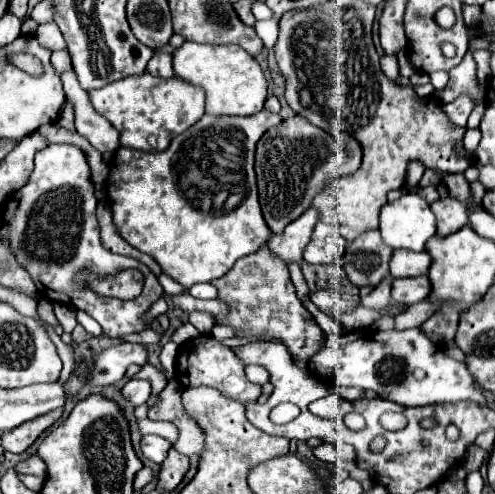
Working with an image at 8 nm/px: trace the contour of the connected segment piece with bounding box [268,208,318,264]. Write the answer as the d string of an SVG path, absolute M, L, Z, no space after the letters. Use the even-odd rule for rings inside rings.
M310 208L298 220L288 224L282 234L274 236L268 242L270 252L276 258L280 258L284 264L290 264L290 262L302 264L302 260L304 260L302 252L304 252L308 240L312 238L312 230L314 230L316 222L318 222L318 212Z

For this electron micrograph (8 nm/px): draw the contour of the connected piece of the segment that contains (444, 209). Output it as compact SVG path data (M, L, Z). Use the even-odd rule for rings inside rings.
M440 198L436 202L432 202L432 212L436 214L438 220L438 232L440 236L448 236L452 232L458 232L464 224L468 224L468 210L466 206L456 200L456 198Z

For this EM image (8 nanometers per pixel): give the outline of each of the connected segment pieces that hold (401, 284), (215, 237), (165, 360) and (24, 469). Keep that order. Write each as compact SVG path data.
M418 276L418 278L396 278L392 282L392 298L402 304L416 304L422 302L430 296L432 284L428 276Z
M260 110L258 114L252 114L252 116L208 116L204 114L192 128L188 128L186 132L182 132L180 136L176 136L170 146L164 150L164 152L140 152L140 150L134 150L134 148L120 148L116 150L116 168L110 170L110 176L106 180L106 190L108 190L108 198L112 200L112 214L114 214L114 224L120 232L120 236L132 244L134 248L138 248L140 252L152 256L160 268L172 276L178 284L182 284L186 290L196 284L196 282L210 282L210 280L216 280L220 276L224 276L238 258L242 256L248 256L248 254L254 254L258 252L262 246L266 246L266 242L274 236L272 230L266 226L264 218L262 218L262 210L260 210L260 204L258 204L258 190L256 190L256 176L254 176L254 150L256 150L256 142L262 138L262 134L272 128L272 126L278 126L282 122L280 114L272 114L268 110Z
M166 342L160 352L160 362L166 368L166 378L172 378L176 372L176 350L178 346L174 342Z
M34 454L24 460L24 462L18 462L16 464L16 472L20 472L20 474L34 474L34 476L44 478L46 476L46 464L37 454Z

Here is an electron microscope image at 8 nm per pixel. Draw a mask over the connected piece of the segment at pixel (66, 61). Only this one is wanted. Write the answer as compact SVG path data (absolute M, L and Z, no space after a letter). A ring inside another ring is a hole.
M64 48L64 50L56 50L52 52L52 66L56 70L58 76L62 76L64 70L70 70L72 68L72 62L70 62L70 52Z

